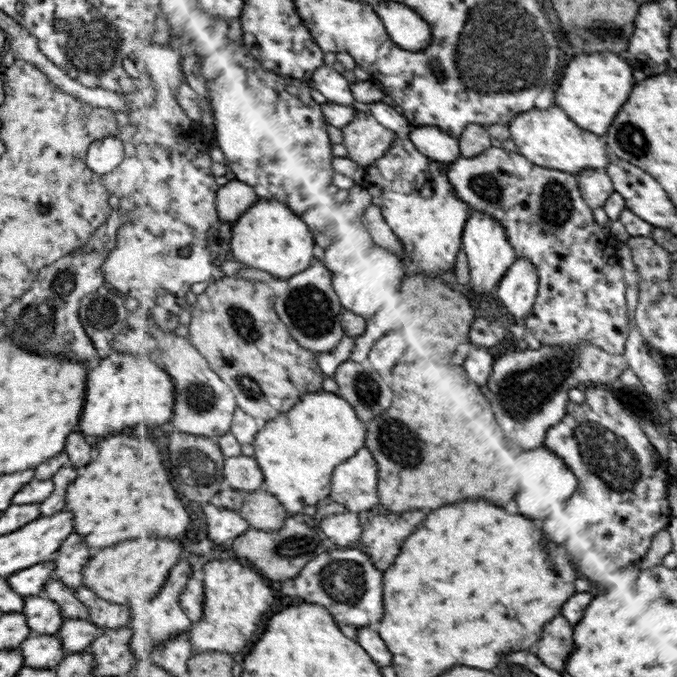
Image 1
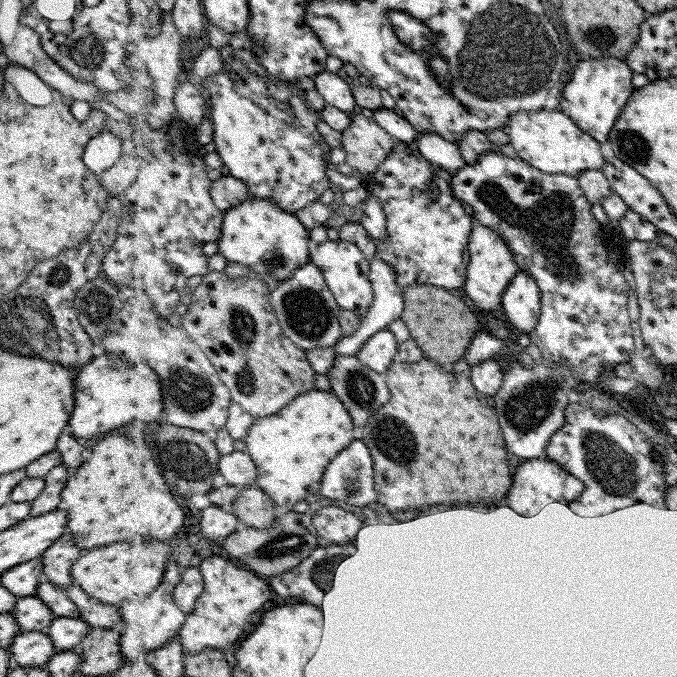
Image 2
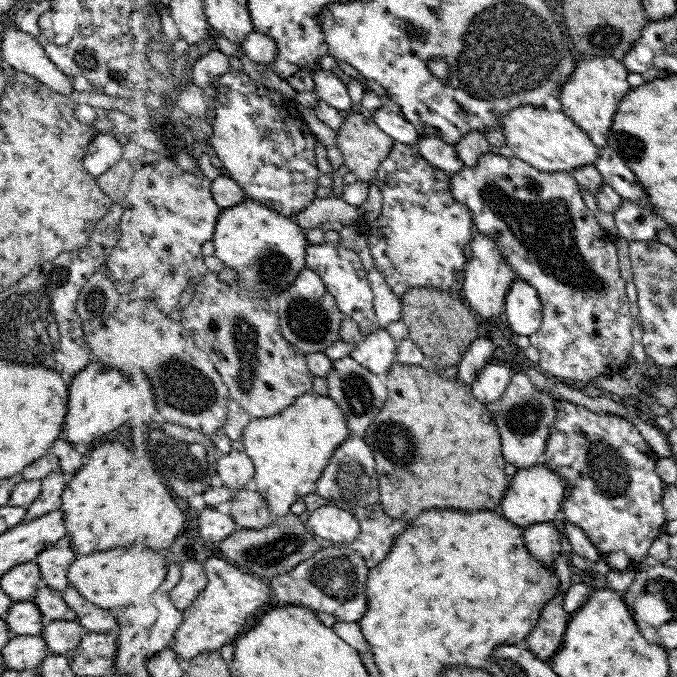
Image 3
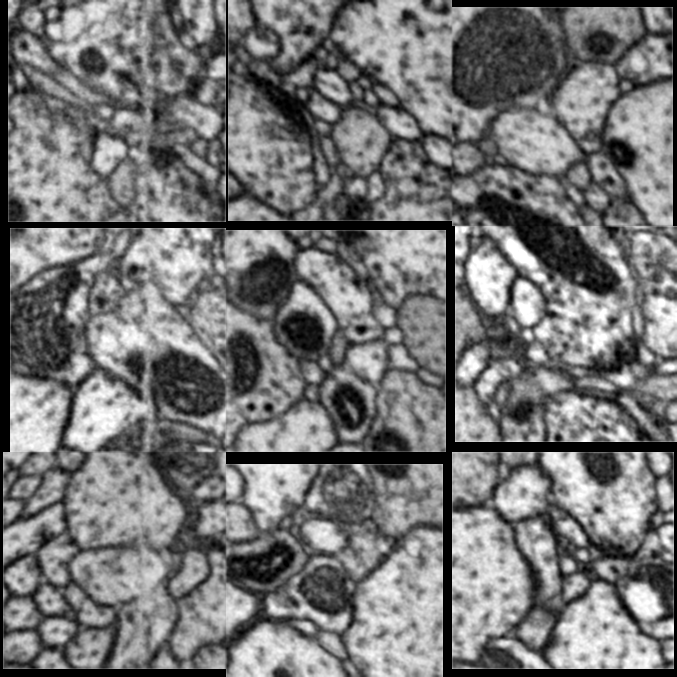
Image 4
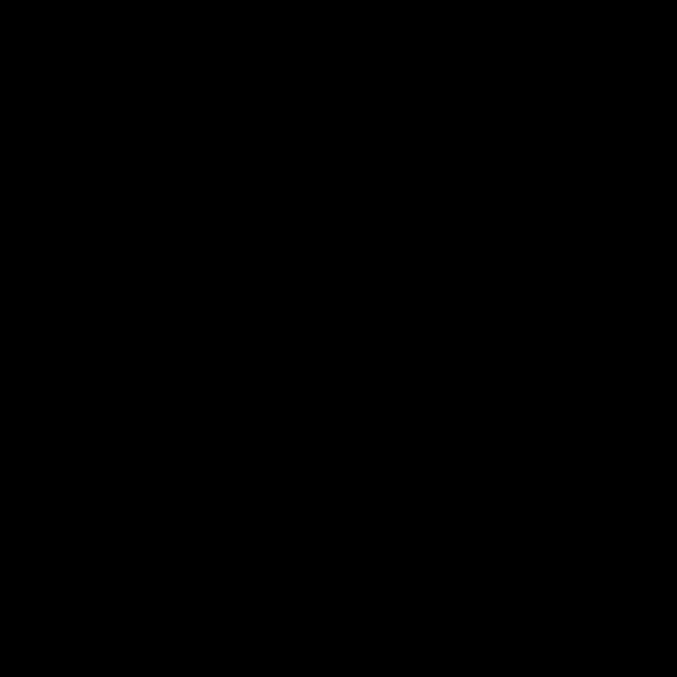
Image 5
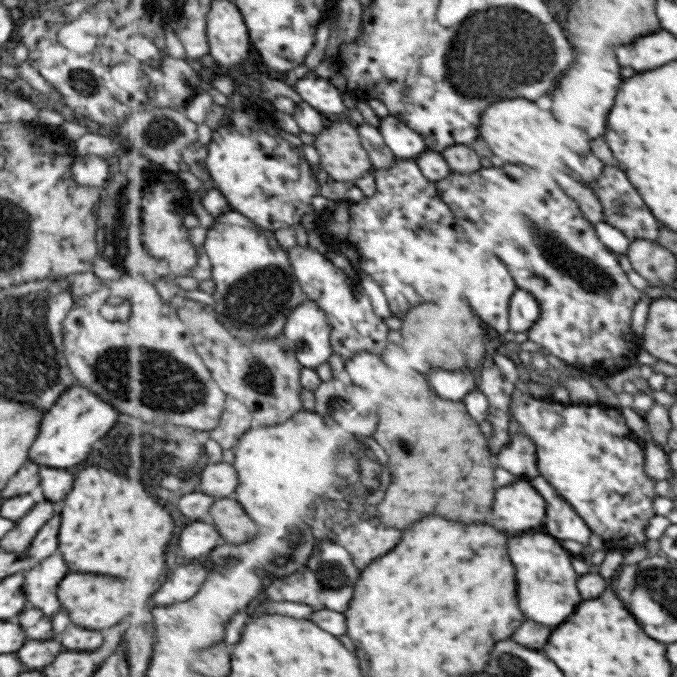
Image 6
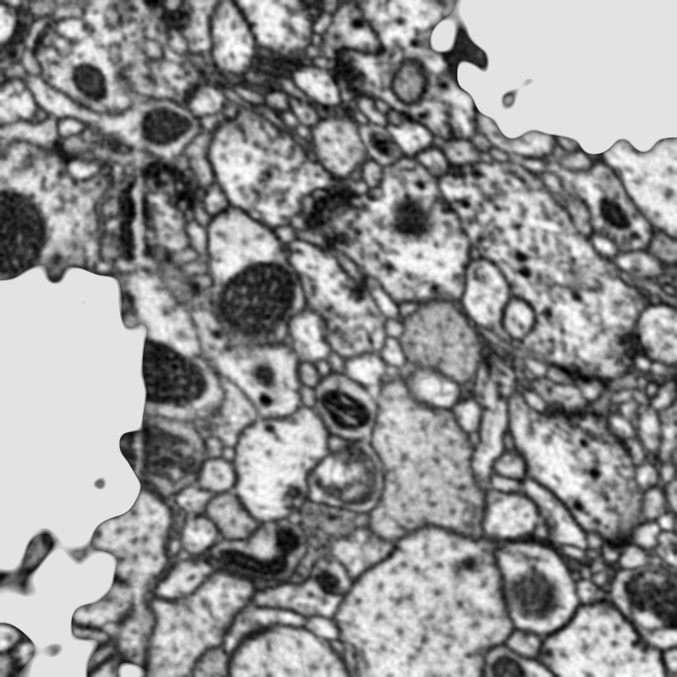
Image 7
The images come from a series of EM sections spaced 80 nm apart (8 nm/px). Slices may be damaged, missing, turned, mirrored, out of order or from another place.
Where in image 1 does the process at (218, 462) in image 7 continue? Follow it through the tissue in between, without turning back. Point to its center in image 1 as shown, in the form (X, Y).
(244, 472)

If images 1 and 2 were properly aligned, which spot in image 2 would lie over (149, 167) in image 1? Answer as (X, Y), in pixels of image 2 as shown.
(145, 162)

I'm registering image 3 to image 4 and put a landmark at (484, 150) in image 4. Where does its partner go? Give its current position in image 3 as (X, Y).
(489, 143)

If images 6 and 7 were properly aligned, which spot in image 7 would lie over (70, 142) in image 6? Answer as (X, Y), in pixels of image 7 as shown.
(74, 136)

